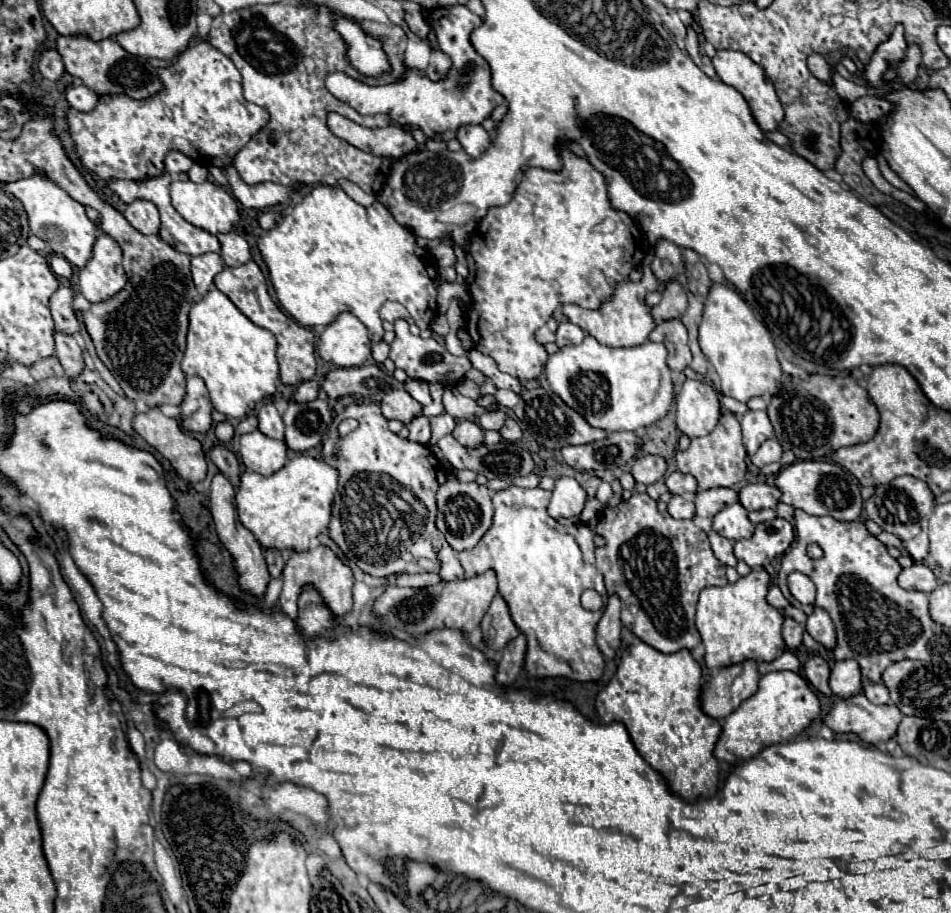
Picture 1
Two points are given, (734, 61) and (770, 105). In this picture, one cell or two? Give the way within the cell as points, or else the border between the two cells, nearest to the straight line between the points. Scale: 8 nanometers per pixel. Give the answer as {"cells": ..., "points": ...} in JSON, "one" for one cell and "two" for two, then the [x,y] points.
{"cells":"one","points":[[752,82],[756,96],[767,107]]}

